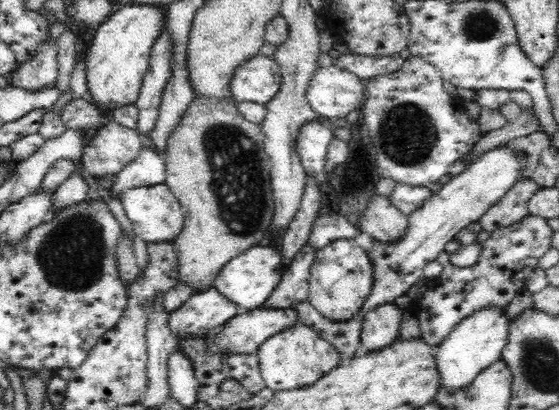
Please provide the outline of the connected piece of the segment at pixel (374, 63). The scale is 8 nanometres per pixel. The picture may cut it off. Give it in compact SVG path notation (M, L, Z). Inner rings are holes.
M353 52L340 54L334 64L341 70L347 70L361 79L370 79L399 70L404 60L397 53L387 56L373 57Z

